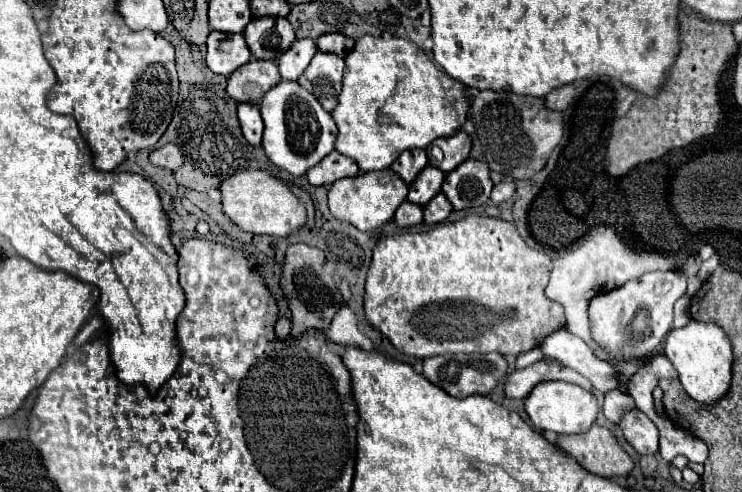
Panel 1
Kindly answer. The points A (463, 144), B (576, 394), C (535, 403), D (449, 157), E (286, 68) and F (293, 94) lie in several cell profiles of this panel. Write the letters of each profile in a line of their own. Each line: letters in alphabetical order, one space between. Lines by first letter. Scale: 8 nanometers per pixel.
A D
B C
E
F

